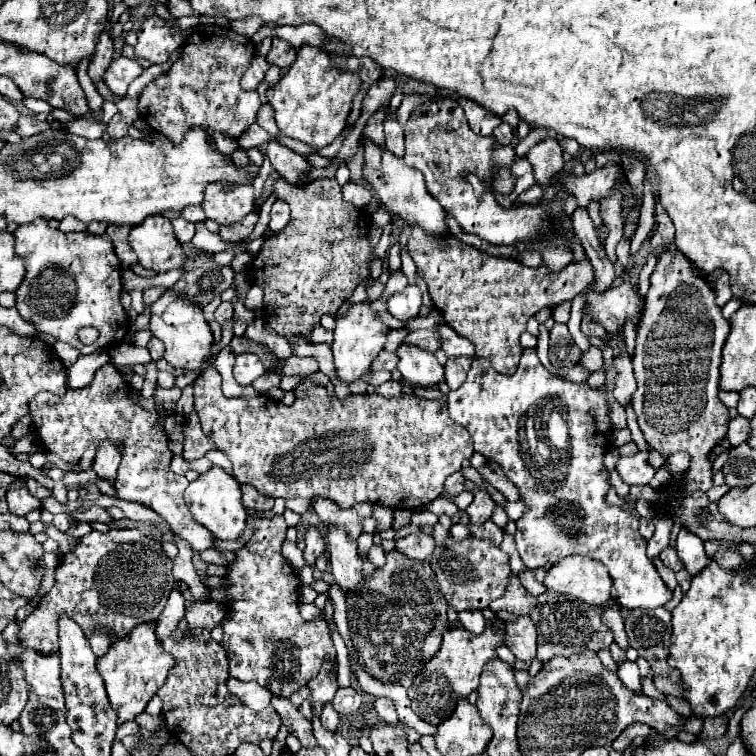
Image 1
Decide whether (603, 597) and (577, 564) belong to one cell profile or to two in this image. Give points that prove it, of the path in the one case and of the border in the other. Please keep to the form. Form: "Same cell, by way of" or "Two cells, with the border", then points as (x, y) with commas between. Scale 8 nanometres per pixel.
Same cell, by way of (590, 586), (576, 566)

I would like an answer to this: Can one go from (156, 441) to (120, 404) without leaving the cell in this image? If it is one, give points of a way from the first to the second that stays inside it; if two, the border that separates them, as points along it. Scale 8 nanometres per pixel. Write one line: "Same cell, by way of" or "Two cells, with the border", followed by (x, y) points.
Same cell, by way of (153, 435), (138, 410)

